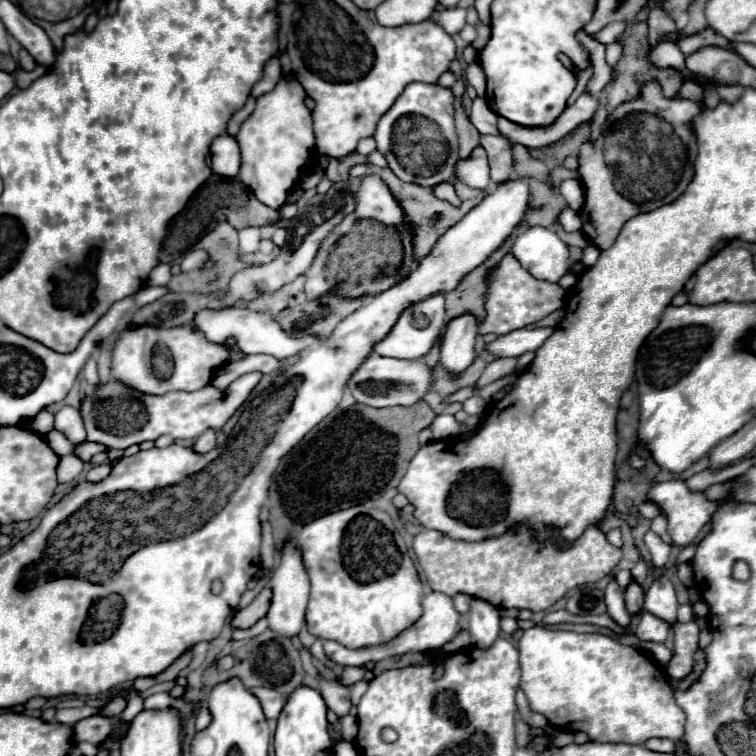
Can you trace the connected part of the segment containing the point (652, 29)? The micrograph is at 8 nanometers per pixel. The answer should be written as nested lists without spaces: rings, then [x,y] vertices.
[[[657,5],[651,9],[649,13],[649,19],[647,19],[647,25],[649,25],[649,43],[655,45],[661,41],[661,35],[663,33],[671,33],[675,31],[675,23],[671,21],[671,17]]]

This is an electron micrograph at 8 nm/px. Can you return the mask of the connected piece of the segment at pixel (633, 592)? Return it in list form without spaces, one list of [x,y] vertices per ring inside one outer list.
[[[631,581],[625,591],[625,605],[631,615],[637,615],[643,609],[643,589],[635,581]]]

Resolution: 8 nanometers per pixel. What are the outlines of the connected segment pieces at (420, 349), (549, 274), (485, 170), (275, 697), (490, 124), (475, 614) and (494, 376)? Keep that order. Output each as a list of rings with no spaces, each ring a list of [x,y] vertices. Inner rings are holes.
[[[435,295],[403,311],[403,315],[395,323],[387,339],[375,345],[375,353],[383,357],[393,357],[393,359],[421,359],[431,351],[431,347],[435,347],[435,343],[439,343],[443,325],[445,325],[445,299],[443,295]]]
[[[529,227],[527,231],[513,231],[508,238],[511,255],[535,279],[557,283],[569,273],[569,247],[553,229]]]
[[[475,147],[471,157],[459,159],[459,163],[455,165],[455,179],[473,189],[487,189],[491,185],[487,155],[481,147]]]
[[[253,687],[251,689],[251,693],[261,701],[261,707],[263,707],[263,711],[265,711],[265,717],[279,717],[279,713],[281,713],[281,709],[285,707],[285,703],[287,703],[287,695],[283,695],[283,693],[279,693],[279,691],[275,691],[275,689],[271,689],[271,687]]]
[[[477,97],[473,99],[473,105],[471,105],[471,113],[469,113],[469,121],[475,125],[475,129],[481,133],[481,135],[495,135],[497,133],[497,115],[489,109],[487,101]]]
[[[473,599],[469,611],[469,635],[475,647],[491,647],[501,635],[499,609],[483,599]]]
[[[497,357],[495,361],[491,361],[485,367],[483,375],[479,377],[479,381],[473,387],[475,389],[483,389],[485,385],[489,385],[493,381],[497,381],[497,379],[501,379],[505,375],[511,375],[515,371],[515,367],[517,367],[517,359],[513,359],[513,357]]]

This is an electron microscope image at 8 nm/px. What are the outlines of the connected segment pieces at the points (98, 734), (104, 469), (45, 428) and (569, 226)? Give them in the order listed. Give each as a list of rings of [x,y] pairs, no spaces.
[[[93,715],[87,719],[81,719],[73,725],[73,741],[89,741],[93,745],[103,743],[103,739],[111,733],[111,719],[103,715]]]
[[[93,465],[89,471],[87,471],[87,481],[103,481],[111,471],[111,465]]]
[[[47,409],[39,411],[39,415],[35,415],[35,419],[31,421],[31,425],[27,425],[27,427],[31,431],[35,431],[35,433],[41,433],[41,435],[49,433],[53,429],[53,413],[49,413]]]
[[[565,207],[565,209],[559,211],[557,221],[559,221],[561,227],[563,227],[565,231],[569,231],[569,233],[571,233],[571,231],[581,231],[581,227],[583,227],[583,223],[581,223],[581,219],[579,219],[579,213],[573,211],[573,209],[569,209],[569,207]]]

